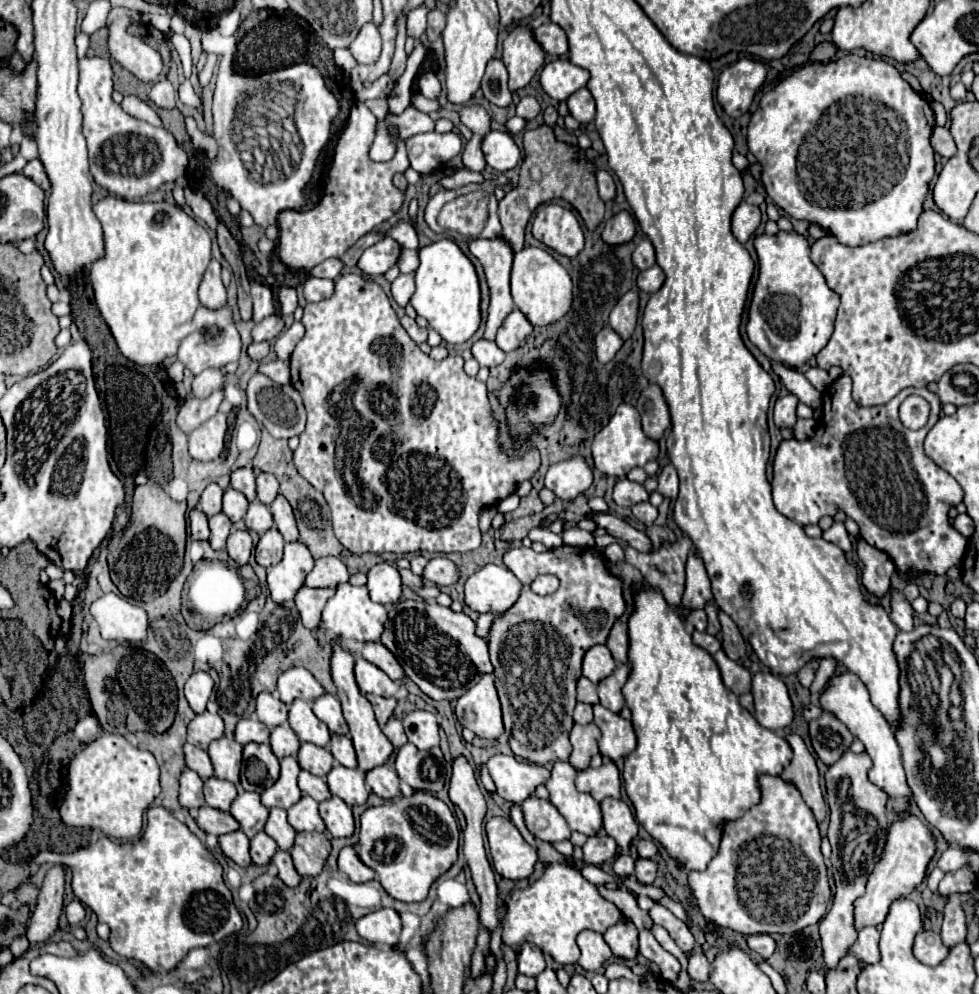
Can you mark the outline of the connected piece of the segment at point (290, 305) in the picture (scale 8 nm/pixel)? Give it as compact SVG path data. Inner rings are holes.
M282 288L280 294L278 294L278 300L280 300L280 314L282 316L288 316L288 314L294 314L296 306L298 306L298 298L296 298L296 290L294 288Z

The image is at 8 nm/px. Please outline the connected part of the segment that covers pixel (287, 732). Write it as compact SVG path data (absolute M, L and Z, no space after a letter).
M280 724L280 726L272 728L270 746L272 746L272 752L276 754L276 758L282 760L286 756L296 756L298 754L300 740L298 740L298 736L294 734L294 730L290 726Z

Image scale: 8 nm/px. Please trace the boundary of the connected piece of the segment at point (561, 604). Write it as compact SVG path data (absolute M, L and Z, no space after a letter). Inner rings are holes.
M520 546L510 548L504 554L504 566L512 570L514 576L522 582L522 592L516 604L498 614L498 618L490 626L488 648L494 666L496 690L502 704L504 726L510 736L508 744L516 756L536 764L568 760L572 752L568 734L574 726L572 710L576 706L576 682L582 676L582 658L588 648L596 644L606 644L612 624L624 614L626 602L622 594L622 580L608 572L606 558L596 548L560 546L538 554L532 548ZM538 574L554 574L560 580L560 588L548 596L534 594L530 590L530 584Z

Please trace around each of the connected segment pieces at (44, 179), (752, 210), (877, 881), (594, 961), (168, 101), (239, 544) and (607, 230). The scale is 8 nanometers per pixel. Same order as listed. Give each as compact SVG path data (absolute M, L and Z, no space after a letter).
M30 160L26 166L24 166L24 176L28 176L30 180L34 180L44 192L50 190L50 180L44 172L44 166L40 160Z
M742 202L732 216L732 232L734 236L746 244L746 240L756 232L756 228L760 226L760 208Z
M906 814L898 818L892 828L888 830L884 852L880 854L880 860L876 862L876 868L868 874L866 880L866 892L860 896L854 904L854 928L860 930L864 926L876 926L880 928L884 918L888 916L890 904L902 896L908 896L926 876L926 866L932 860L936 852L934 836L928 826L924 826L916 816Z
M592 930L580 932L578 938L576 938L576 944L582 950L578 964L584 970L590 970L590 972L600 970L604 966L604 962L612 956L610 946L604 942L602 934L598 934L598 932L592 932Z
M158 80L150 92L150 100L160 108L172 110L176 107L176 92L168 80Z
M234 530L226 540L226 552L240 566L248 564L252 550L254 550L254 544L252 544L252 538L246 530Z
M622 210L606 222L606 226L602 230L602 240L606 244L624 244L624 242L632 240L634 230L636 230L634 218L626 210Z

